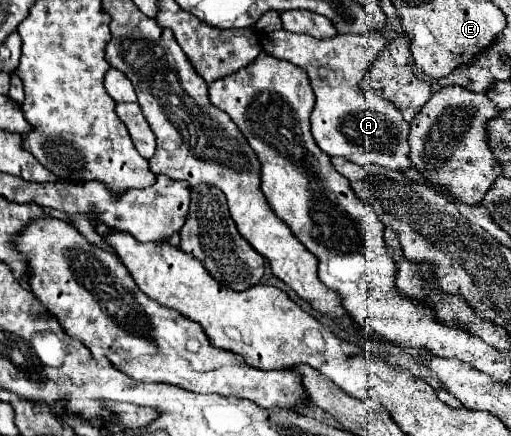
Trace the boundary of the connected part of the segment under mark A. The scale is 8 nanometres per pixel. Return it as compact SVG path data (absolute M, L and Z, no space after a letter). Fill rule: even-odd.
M280 29L266 33L262 37L262 45L268 55L306 69L316 95L310 115L312 135L326 155L346 157L362 167L380 165L392 171L406 171L414 167L408 145L410 123L404 121L394 103L380 97L376 91L362 91L362 81L370 65L386 47L386 37L382 33L348 33L332 39L316 39Z

